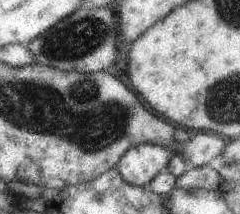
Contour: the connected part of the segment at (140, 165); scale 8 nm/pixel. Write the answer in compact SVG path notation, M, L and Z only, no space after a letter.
M141 143L128 148L114 168L124 182L142 187L166 167L174 153L168 147Z

